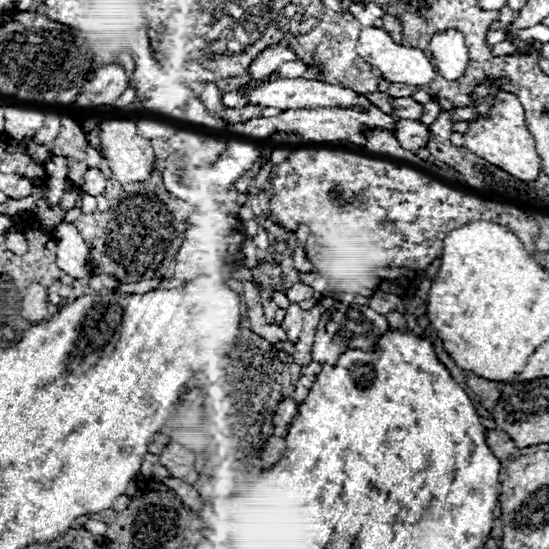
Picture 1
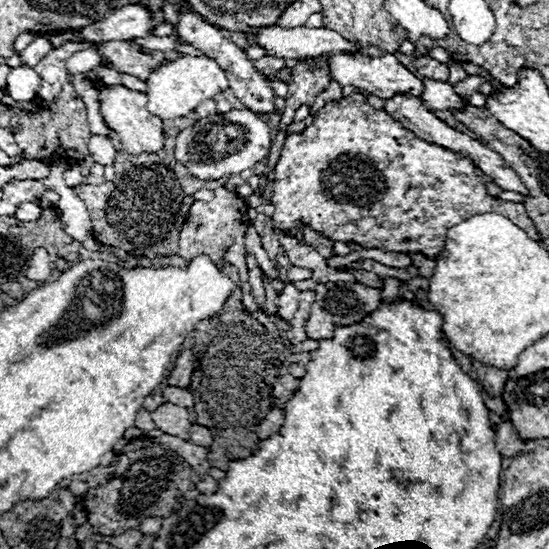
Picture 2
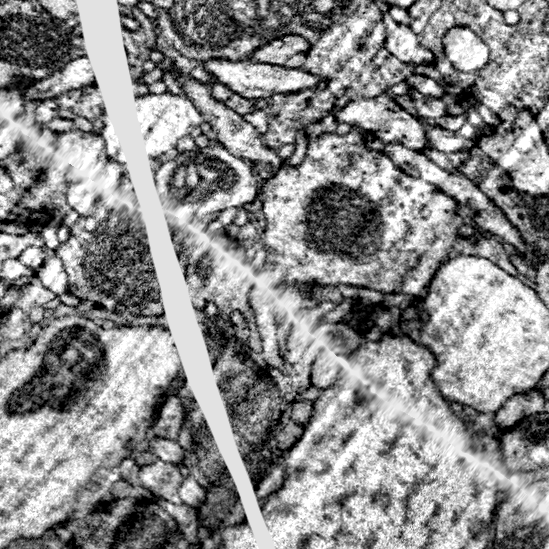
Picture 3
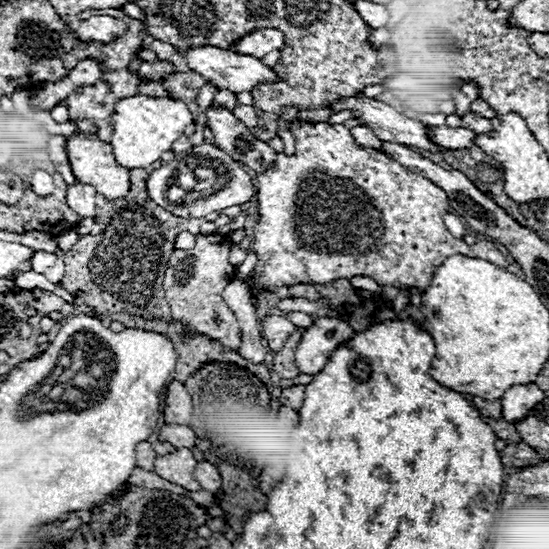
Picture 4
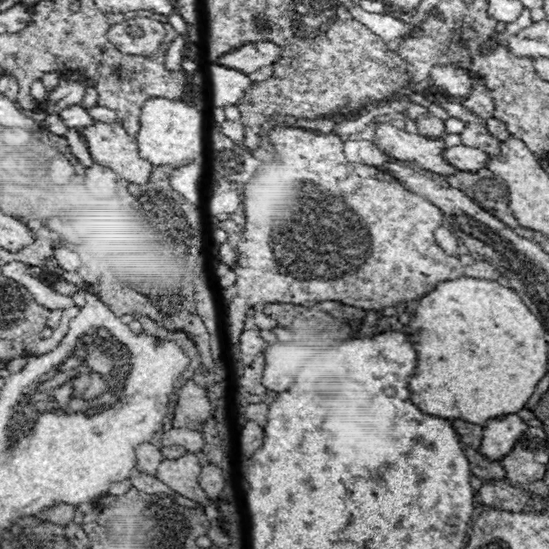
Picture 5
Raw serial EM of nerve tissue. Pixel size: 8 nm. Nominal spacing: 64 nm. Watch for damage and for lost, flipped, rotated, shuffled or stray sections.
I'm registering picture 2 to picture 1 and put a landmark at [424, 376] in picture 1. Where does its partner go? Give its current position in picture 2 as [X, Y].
[424, 357]

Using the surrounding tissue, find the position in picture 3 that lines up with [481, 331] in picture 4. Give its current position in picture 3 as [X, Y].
[487, 338]

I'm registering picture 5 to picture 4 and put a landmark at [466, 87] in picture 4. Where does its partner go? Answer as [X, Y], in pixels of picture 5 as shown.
[469, 107]

